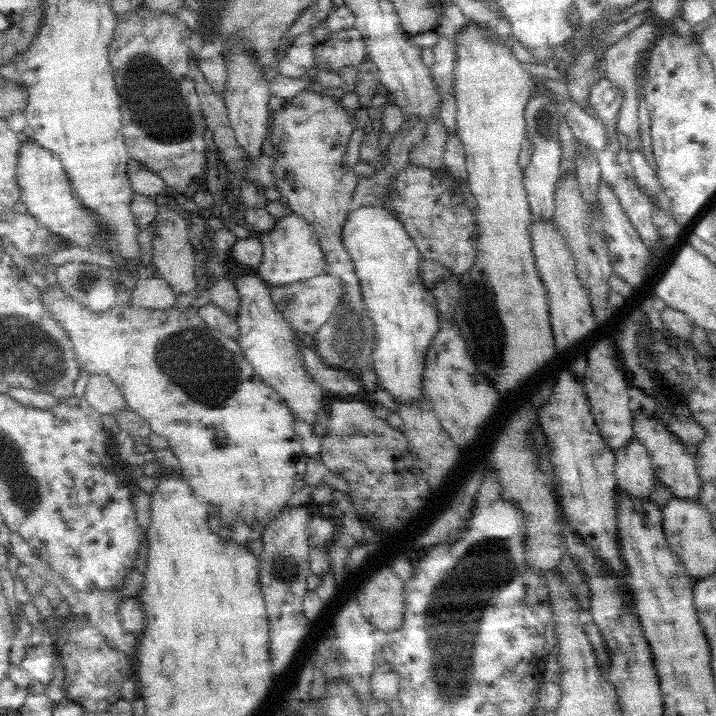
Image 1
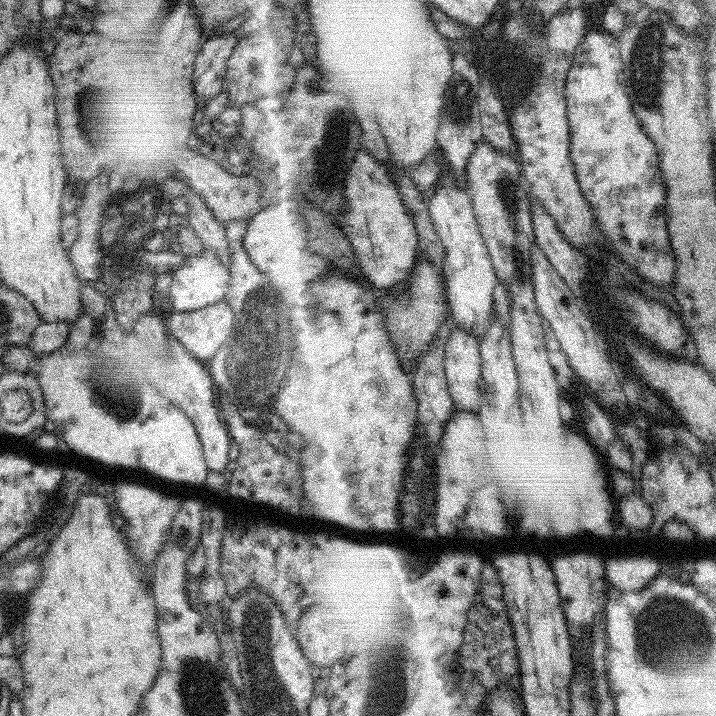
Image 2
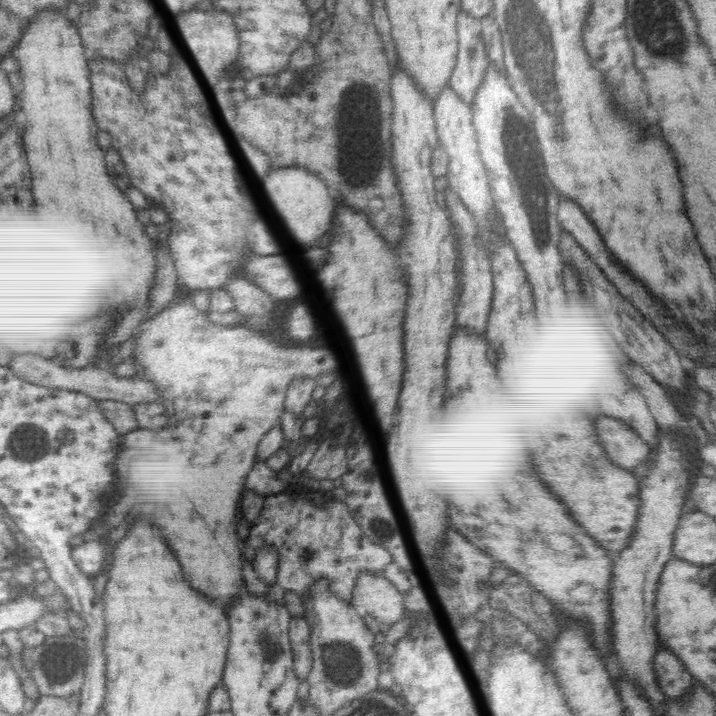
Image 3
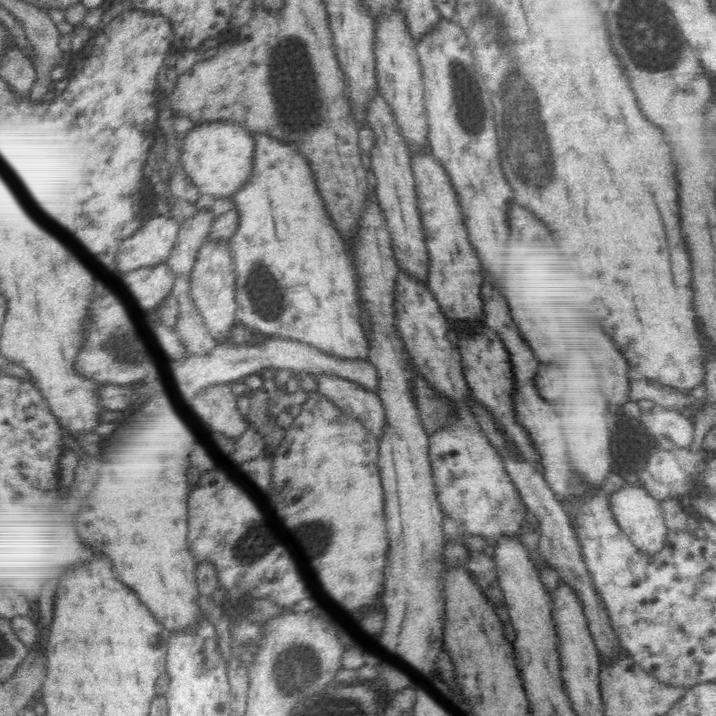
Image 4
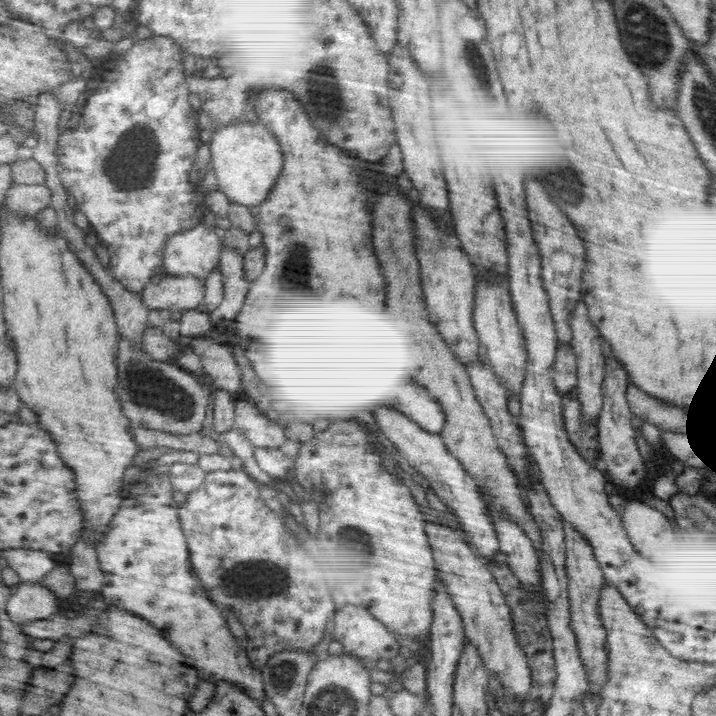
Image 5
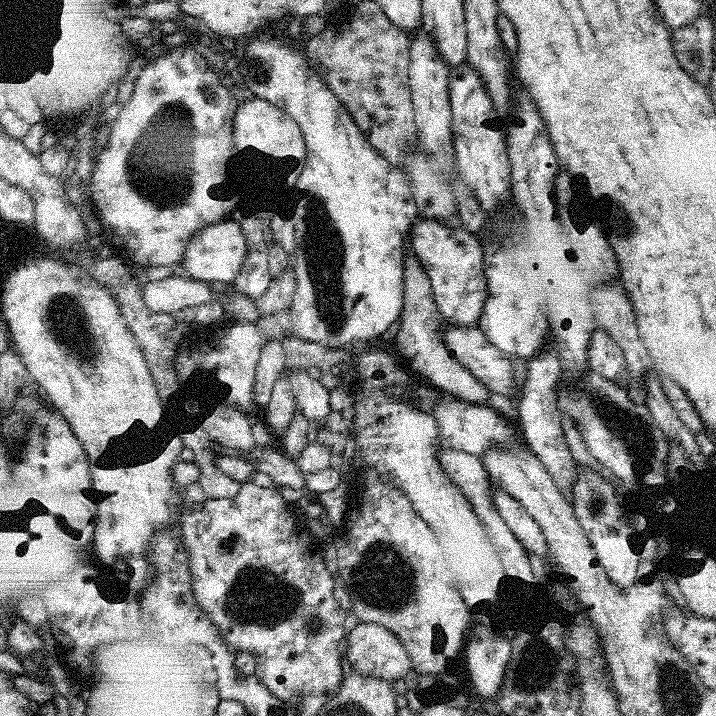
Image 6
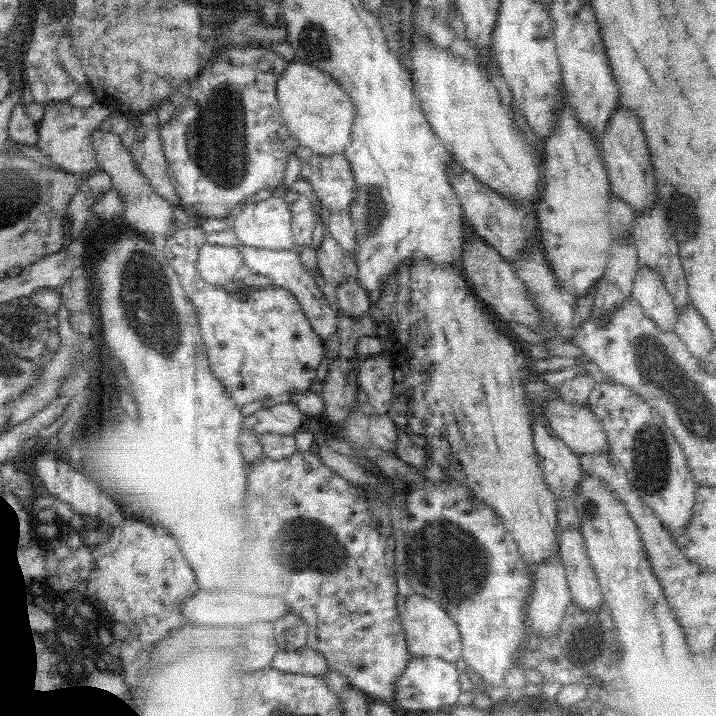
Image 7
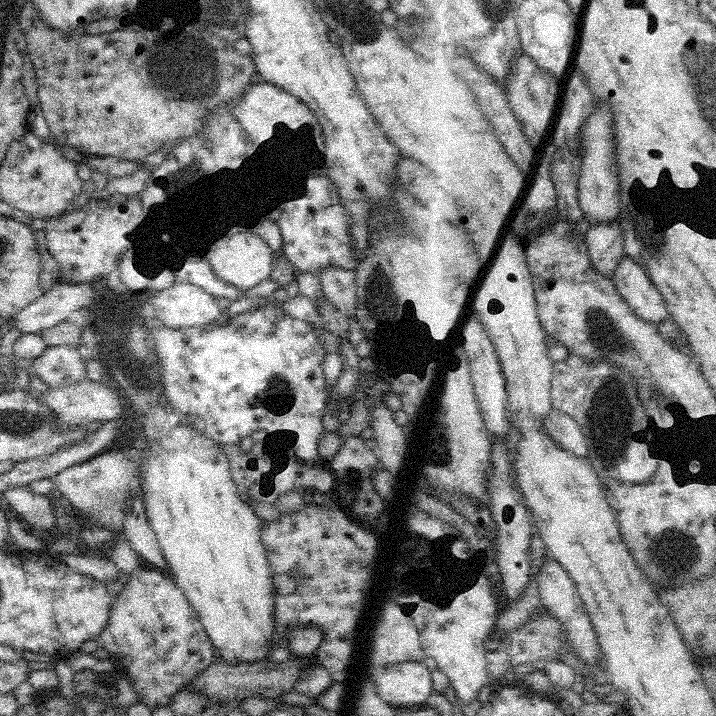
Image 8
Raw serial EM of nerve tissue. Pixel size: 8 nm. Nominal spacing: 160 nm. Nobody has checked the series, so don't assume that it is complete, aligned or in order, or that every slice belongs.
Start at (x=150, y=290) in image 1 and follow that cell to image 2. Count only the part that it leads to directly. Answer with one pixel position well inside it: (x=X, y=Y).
(x=49, y=336)

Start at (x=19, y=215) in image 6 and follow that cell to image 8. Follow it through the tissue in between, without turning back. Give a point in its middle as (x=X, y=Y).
(x=36, y=179)

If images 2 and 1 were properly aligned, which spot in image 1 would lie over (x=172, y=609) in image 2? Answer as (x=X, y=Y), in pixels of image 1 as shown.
(x=283, y=639)

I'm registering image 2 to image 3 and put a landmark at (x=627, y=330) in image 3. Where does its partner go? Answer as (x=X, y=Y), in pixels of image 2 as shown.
(x=599, y=386)

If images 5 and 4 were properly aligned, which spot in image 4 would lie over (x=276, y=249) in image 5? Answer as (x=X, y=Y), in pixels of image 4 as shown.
(x=233, y=232)

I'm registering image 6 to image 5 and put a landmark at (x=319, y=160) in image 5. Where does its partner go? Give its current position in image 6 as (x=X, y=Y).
(x=349, y=166)

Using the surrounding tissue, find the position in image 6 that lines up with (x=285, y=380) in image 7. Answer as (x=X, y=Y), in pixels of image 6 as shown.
(x=234, y=427)

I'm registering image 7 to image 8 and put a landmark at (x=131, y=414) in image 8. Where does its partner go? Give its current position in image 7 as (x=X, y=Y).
(x=142, y=375)

